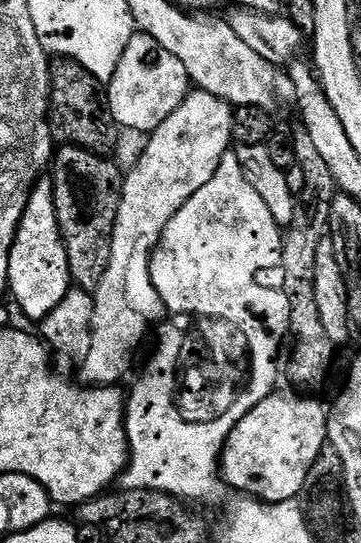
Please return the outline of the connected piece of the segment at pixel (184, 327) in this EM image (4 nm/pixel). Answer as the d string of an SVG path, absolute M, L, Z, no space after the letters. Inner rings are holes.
M228 154L220 162L220 166L216 170L216 174L212 174L212 182L208 182L208 186L200 186L200 190L196 190L196 194L192 194L192 198L188 198L188 202L184 202L184 206L172 218L172 222L168 222L168 226L164 230L164 234L160 238L160 242L154 247L154 253L150 256L150 277L156 286L156 290L162 299L162 308L170 311L174 317L171 318L171 328L166 328L162 332L162 345L158 348L158 353L154 356L154 361L146 368L146 373L138 380L138 385L131 392L128 392L126 402L126 443L128 445L128 463L125 472L120 477L120 484L123 489L129 491L144 490L150 488L153 492L162 492L164 495L174 496L175 499L183 502L191 502L190 500L203 500L206 504L222 504L226 500L227 485L224 483L220 475L220 461L222 458L222 448L226 444L226 439L232 434L232 430L244 418L244 414L248 414L260 402L264 402L264 398L275 395L278 384L278 376L280 380L280 364L278 368L278 355L282 352L282 339L287 339L288 325L290 322L290 307L288 306L288 298L282 292L280 284L280 272L282 267L282 237L283 229L272 218L272 214L268 210L266 203L260 199L260 194L256 194L256 190L252 190L252 186L248 183L248 178L244 178L244 170L240 170L240 162L237 155ZM198 314L220 314L224 318L230 318L232 322L236 322L250 338L252 348L254 348L254 362L256 362L256 374L252 380L252 386L248 386L248 390L242 394L242 398L238 398L234 404L226 404L222 398L198 398L194 402L170 402L170 390L172 390L172 362L178 356L178 348L182 344L184 334L188 334L190 330L208 330L208 326L198 324Z

